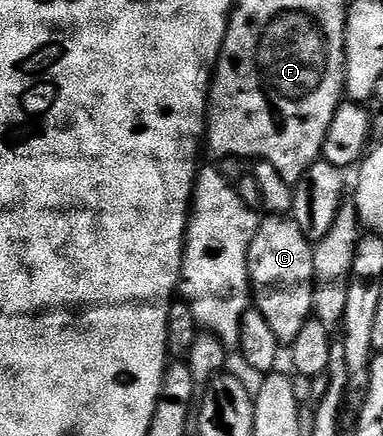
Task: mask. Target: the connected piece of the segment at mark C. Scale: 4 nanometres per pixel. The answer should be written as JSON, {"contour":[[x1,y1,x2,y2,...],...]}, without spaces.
{"contour":[[270,215,259,220,258,230,248,251,248,271,252,301,264,315,264,320,272,327,280,343,289,343,300,335,300,327,311,320,314,311,314,245,300,231,300,227,289,216]]}

